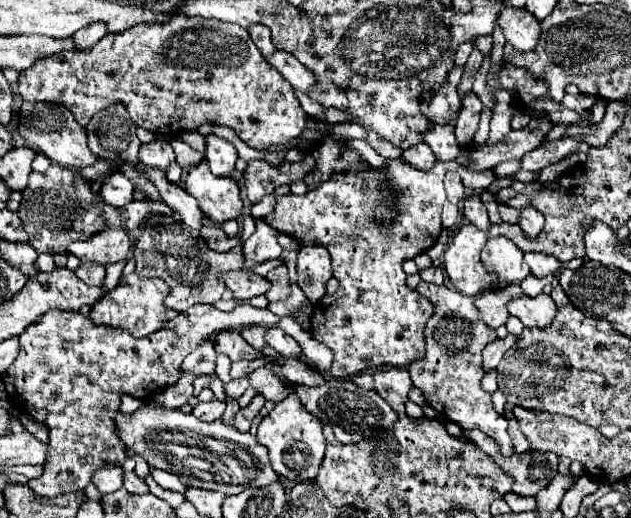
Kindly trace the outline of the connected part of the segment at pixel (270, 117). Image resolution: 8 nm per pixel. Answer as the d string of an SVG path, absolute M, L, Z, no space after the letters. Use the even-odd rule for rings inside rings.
M173 16L167 20L167 24L137 24L135 28L127 28L127 32L107 34L89 52L71 50L39 60L21 72L19 94L25 102L31 104L55 102L63 104L65 108L71 94L79 94L81 126L87 126L95 112L101 112L119 100L127 106L131 120L153 134L197 132L197 128L203 124L229 126L245 144L257 150L269 144L287 144L295 140L303 132L309 118L297 102L293 88L263 60L245 28L199 16Z

